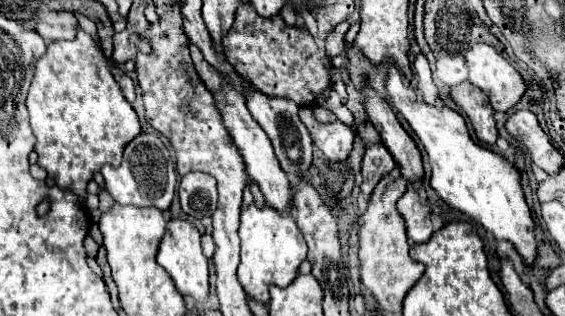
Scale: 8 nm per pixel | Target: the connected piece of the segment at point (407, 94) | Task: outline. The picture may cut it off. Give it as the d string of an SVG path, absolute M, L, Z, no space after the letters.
M389 67L385 87L391 95L391 105L399 111L419 141L425 145L431 165L431 187L453 209L463 211L481 223L497 241L509 241L523 261L531 267L537 257L535 223L521 187L521 173L503 155L477 145L467 129L465 119L443 105L427 105L419 95L403 83L397 67Z

